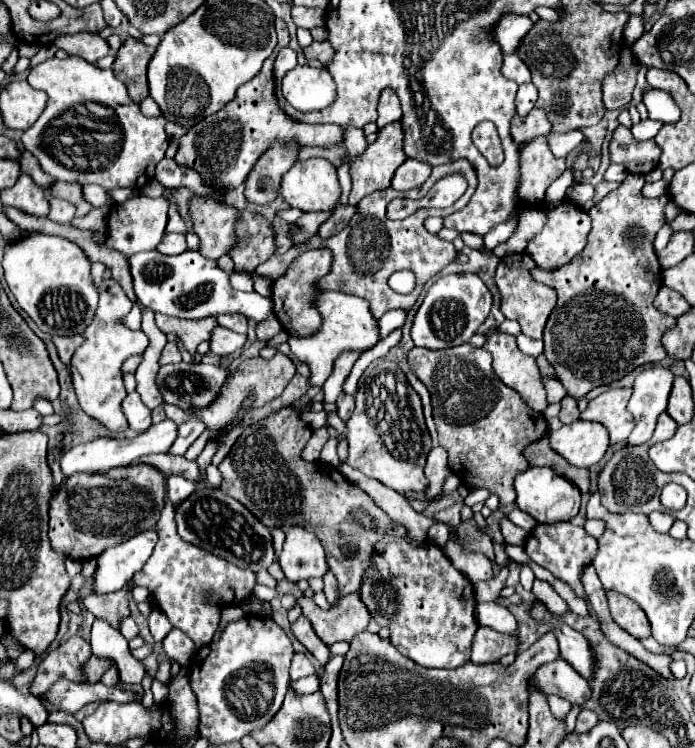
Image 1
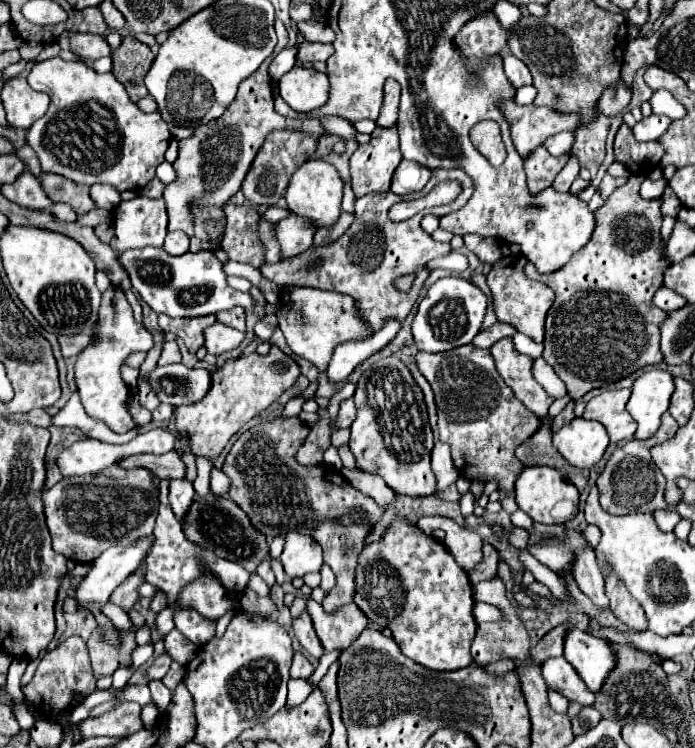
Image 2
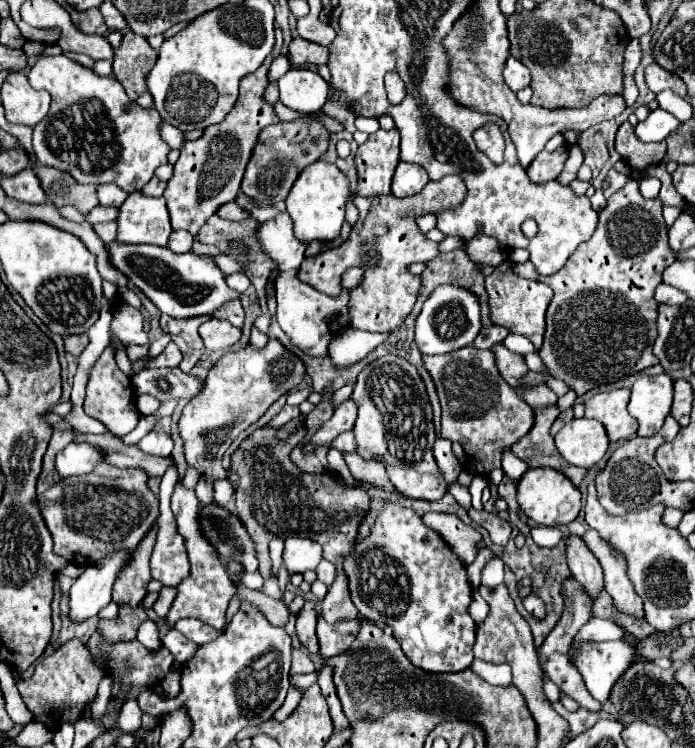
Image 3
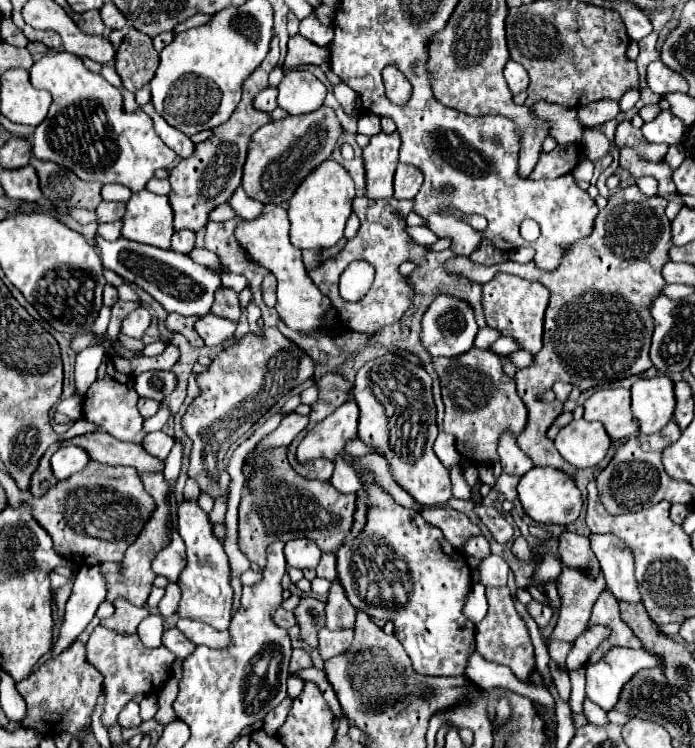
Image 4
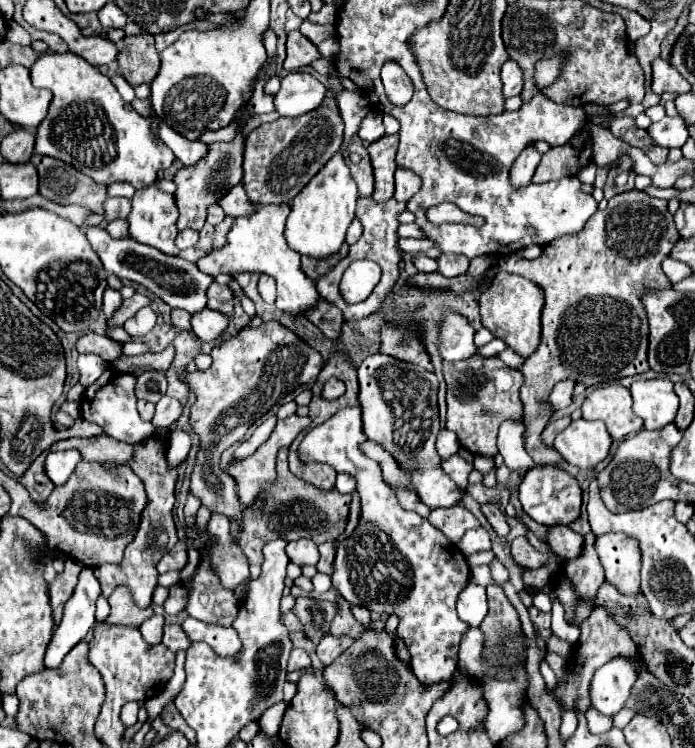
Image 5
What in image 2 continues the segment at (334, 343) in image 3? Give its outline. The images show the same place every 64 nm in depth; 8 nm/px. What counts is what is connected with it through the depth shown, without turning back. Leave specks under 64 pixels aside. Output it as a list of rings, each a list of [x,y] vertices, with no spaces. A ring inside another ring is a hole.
[[[394,320],[386,322],[384,328],[376,334],[370,334],[366,338],[360,340],[346,340],[342,344],[338,344],[334,348],[331,361],[328,366],[328,376],[332,382],[342,382],[348,378],[348,374],[360,364],[364,362],[368,356],[372,356],[374,352],[378,352],[382,346],[386,346],[396,332],[400,330],[400,324]]]

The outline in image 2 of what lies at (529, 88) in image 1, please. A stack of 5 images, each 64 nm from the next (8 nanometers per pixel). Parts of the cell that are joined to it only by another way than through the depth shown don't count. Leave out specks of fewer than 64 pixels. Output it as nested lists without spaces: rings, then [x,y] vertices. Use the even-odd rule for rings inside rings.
[[[522,86],[516,90],[516,102],[518,104],[532,104],[532,100],[536,98],[536,90],[532,86]]]

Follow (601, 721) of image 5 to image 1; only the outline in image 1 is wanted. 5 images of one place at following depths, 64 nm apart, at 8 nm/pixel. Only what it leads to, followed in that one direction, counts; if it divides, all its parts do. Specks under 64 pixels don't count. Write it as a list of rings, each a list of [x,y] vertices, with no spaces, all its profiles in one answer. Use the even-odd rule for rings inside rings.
[[[562,658],[542,664],[534,674],[534,682],[544,694],[558,694],[580,706],[586,704],[592,694],[588,682]]]

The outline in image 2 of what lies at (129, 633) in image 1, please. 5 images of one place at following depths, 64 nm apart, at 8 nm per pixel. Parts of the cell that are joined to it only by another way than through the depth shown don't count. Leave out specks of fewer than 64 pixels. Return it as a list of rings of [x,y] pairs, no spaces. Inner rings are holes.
[[[106,604],[106,606],[102,608],[102,614],[104,614],[114,626],[118,626],[118,628],[122,628],[122,630],[128,630],[128,628],[130,628],[130,618],[126,616],[126,612],[124,612],[120,606],[116,606],[116,604]]]

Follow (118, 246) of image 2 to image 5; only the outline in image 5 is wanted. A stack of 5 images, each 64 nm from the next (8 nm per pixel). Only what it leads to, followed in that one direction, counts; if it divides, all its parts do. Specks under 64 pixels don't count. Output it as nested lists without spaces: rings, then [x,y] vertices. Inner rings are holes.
[[[148,186],[148,188],[142,188],[134,194],[132,198],[132,212],[128,216],[128,222],[130,222],[130,238],[138,240],[140,244],[148,244],[152,248],[158,248],[160,252],[164,252],[166,256],[183,256],[183,259],[196,263],[200,258],[206,256],[208,252],[196,248],[190,248],[189,251],[178,250],[176,244],[174,244],[174,238],[178,234],[178,228],[176,228],[176,220],[178,220],[178,208],[176,208],[176,200],[174,200],[174,194],[168,194],[168,192],[162,192],[154,186]]]

